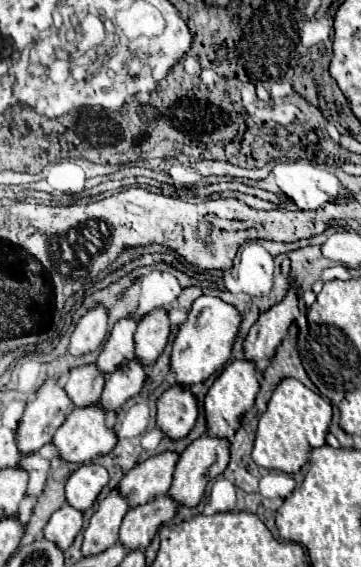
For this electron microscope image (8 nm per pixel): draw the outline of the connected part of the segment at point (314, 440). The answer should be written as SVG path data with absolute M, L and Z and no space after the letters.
M284 378L274 390L268 410L258 420L252 460L268 470L280 470L288 474L300 472L300 468L308 462L310 452L318 446L324 446L332 415L332 406L328 400L306 388L300 380Z

